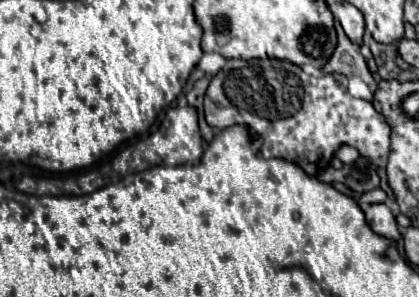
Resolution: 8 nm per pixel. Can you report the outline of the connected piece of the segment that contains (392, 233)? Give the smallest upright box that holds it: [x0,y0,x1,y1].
[366,204,400,240]

